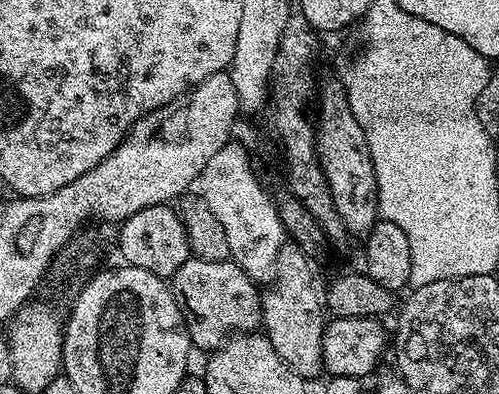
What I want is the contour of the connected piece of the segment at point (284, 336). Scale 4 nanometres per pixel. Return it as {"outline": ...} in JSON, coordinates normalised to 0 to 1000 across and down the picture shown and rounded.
{"outline":[[[591,617],[565,619],[553,683],[521,744],[527,850],[551,878],[551,898],[559,898],[583,939],[613,959],[645,952],[647,848],[655,820],[647,751],[641,739],[635,744],[635,711],[619,665],[621,652]]]}

